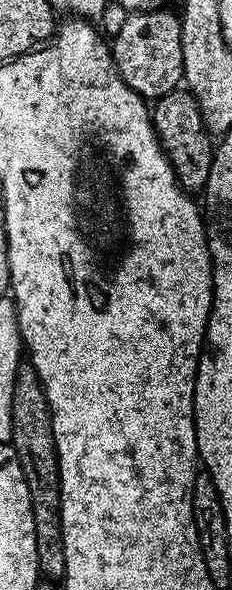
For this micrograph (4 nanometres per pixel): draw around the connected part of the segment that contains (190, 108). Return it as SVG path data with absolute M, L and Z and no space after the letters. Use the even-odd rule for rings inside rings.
M187 89L171 91L163 95L161 99L155 100L150 114L152 127L156 130L156 140L174 169L176 180L189 193L203 192L210 177L214 143L204 129L202 113L198 109L196 98Z

